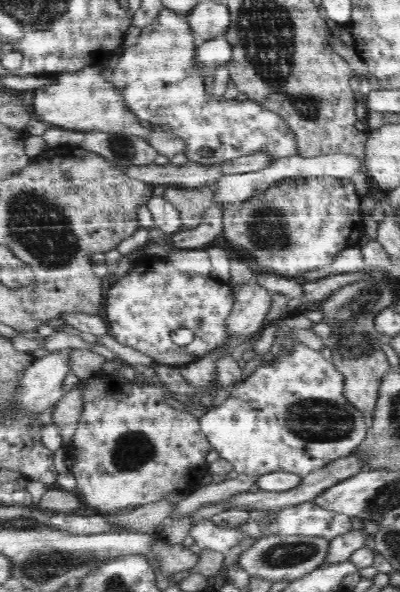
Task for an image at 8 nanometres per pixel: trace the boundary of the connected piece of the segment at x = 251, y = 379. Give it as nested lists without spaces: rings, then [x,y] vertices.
[[[295,341],[292,350],[285,355],[275,353],[272,361],[250,367],[228,398],[202,415],[199,424],[212,450],[218,451],[239,475],[260,476],[274,471],[288,471],[304,478],[312,471],[350,456],[366,438],[369,427],[362,412],[348,402],[343,391],[344,376],[332,360],[324,358],[320,350]]]

